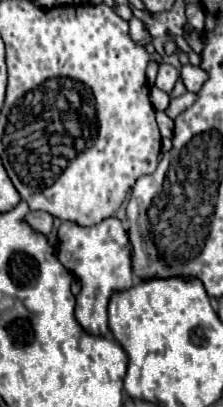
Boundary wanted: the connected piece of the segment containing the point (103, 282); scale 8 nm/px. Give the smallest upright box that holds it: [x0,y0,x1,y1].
[57,216,135,334]

